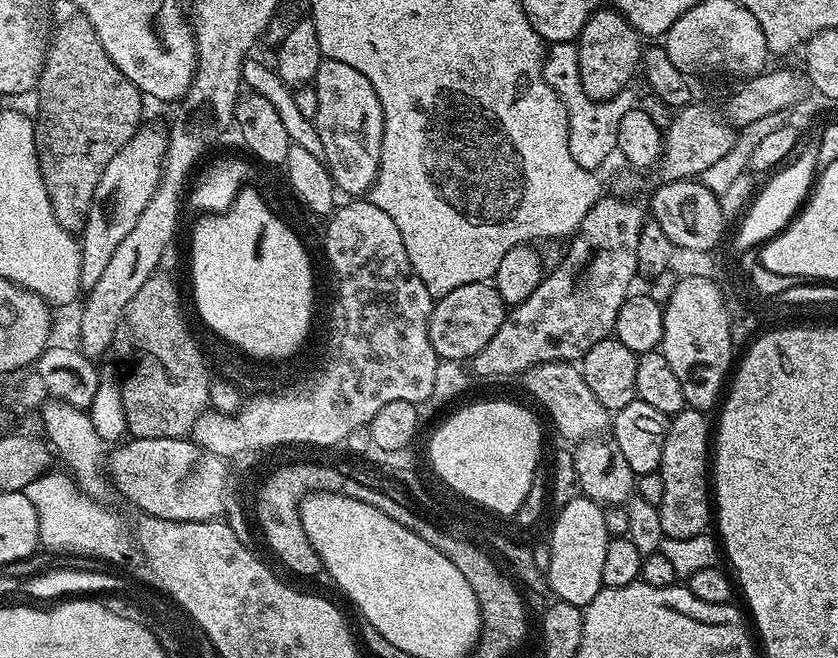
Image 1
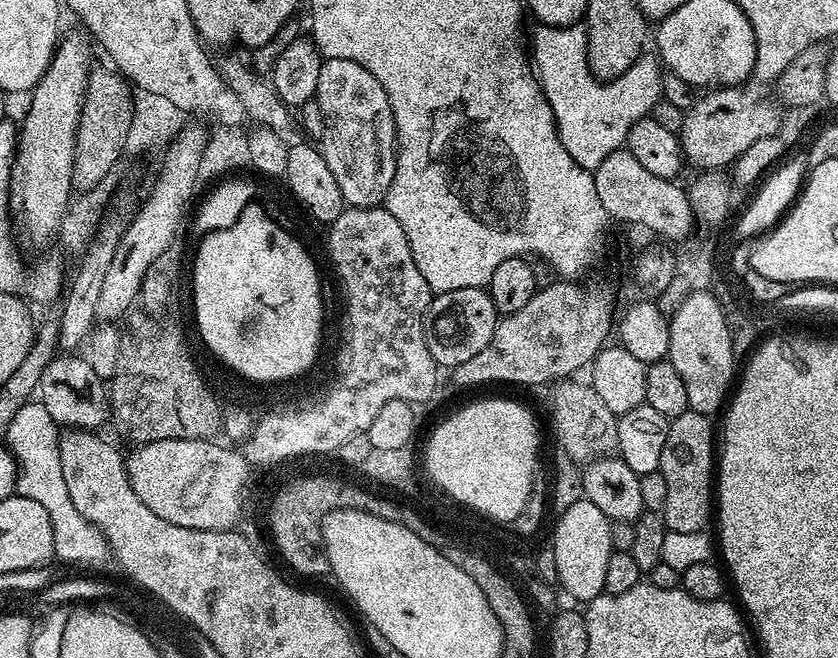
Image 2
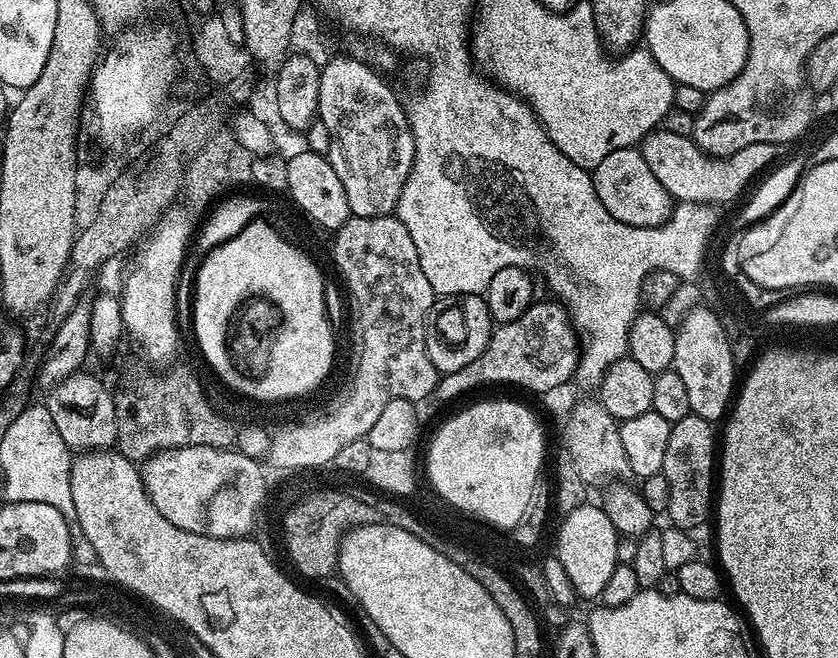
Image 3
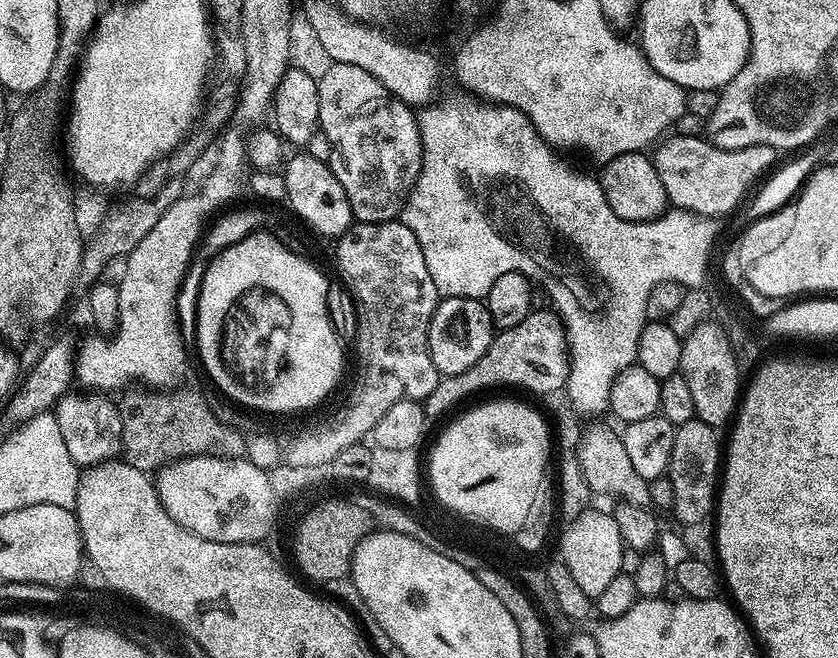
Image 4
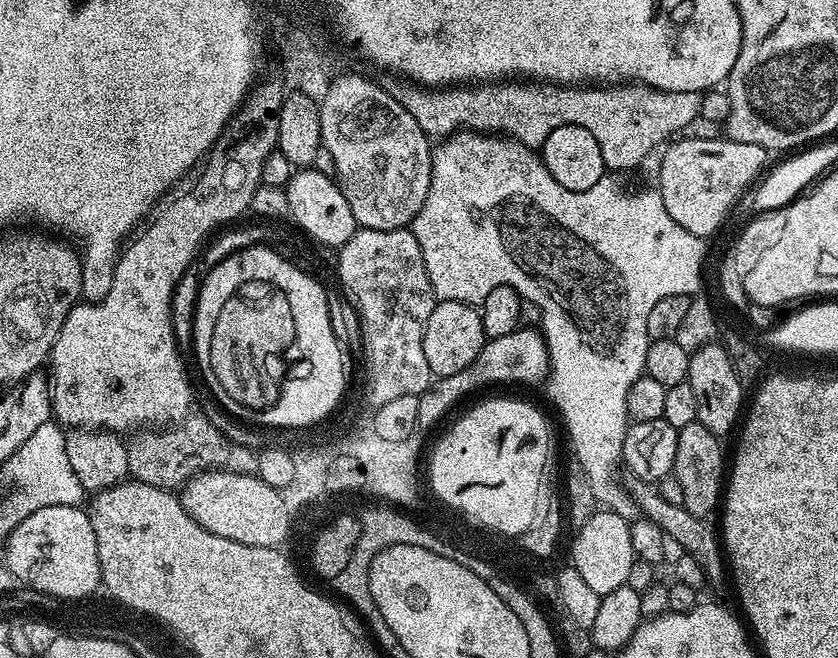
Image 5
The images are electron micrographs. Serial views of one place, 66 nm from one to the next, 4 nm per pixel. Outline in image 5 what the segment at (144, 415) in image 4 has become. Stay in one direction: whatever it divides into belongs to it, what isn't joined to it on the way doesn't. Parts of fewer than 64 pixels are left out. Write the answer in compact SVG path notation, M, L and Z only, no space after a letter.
M192 414L179 421L175 426L163 430L140 430L131 437L128 444L128 475L146 486L158 486L169 490L179 489L188 483L198 472L205 470L223 470L225 472L256 472L257 453L246 445L231 440L229 433L222 431L201 414Z

